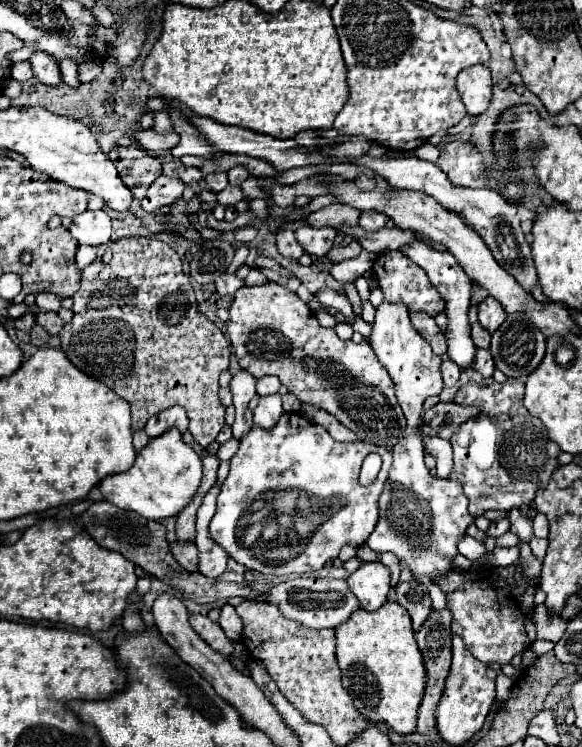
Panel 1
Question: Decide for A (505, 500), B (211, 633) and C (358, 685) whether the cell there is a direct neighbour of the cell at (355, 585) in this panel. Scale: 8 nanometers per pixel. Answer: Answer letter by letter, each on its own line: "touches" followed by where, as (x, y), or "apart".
A: apart
B: apart
C: touches (376, 608)

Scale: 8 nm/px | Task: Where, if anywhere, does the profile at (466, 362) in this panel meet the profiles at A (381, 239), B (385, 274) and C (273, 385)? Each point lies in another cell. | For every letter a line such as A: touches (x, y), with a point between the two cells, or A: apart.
A: touches (409, 245)
B: touches (427, 276)
C: apart

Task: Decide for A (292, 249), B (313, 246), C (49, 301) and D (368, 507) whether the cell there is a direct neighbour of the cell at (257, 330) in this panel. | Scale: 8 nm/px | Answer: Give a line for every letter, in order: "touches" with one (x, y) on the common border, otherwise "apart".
A: apart
B: apart
C: apart
D: touches (374, 444)

